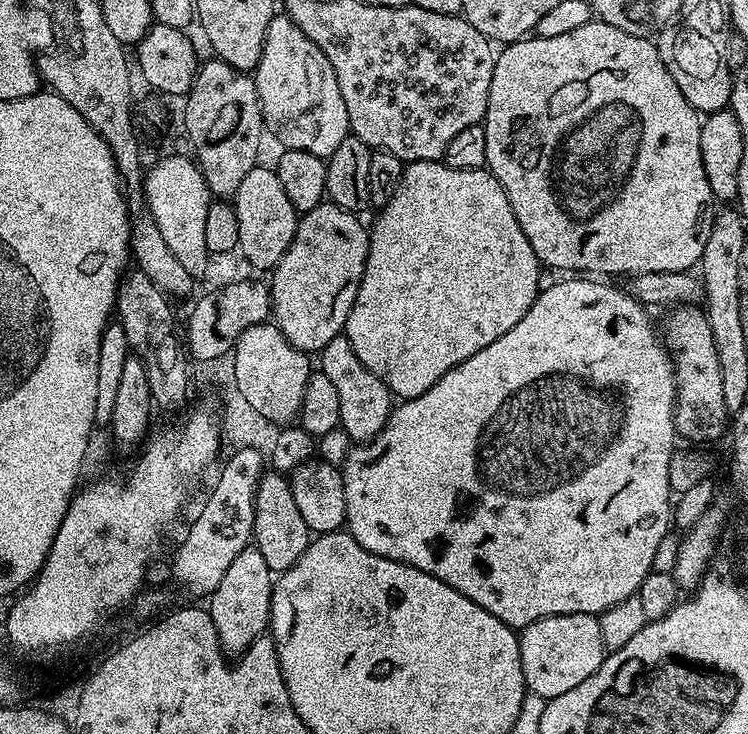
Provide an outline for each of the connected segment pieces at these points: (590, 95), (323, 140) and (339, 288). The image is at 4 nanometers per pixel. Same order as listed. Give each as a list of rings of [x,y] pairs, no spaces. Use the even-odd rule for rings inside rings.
[[[593,18],[586,26],[570,30],[570,34],[555,38],[533,35],[505,44],[496,52],[490,98],[482,121],[486,134],[486,167],[502,182],[502,190],[506,190],[506,198],[510,198],[510,210],[514,210],[514,218],[518,218],[518,226],[522,226],[522,234],[526,234],[530,246],[534,246],[534,254],[541,265],[561,268],[564,274],[599,274],[604,278],[616,278],[612,276],[623,272],[686,272],[699,265],[714,219],[714,197],[703,169],[699,145],[701,121],[701,113],[686,102],[686,94],[678,90],[674,74],[666,70],[659,47],[649,37],[626,34],[626,30],[618,30],[618,26]]]
[[[273,15],[270,26],[266,26],[266,42],[254,79],[264,127],[276,135],[277,142],[284,144],[280,146],[285,149],[306,150],[306,154],[327,158],[350,135],[346,102],[342,102],[334,66],[330,66],[326,54],[288,16]]]
[[[321,202],[297,219],[294,242],[271,269],[271,319],[299,352],[318,354],[330,338],[343,333],[368,257],[369,229],[360,219],[337,204]]]

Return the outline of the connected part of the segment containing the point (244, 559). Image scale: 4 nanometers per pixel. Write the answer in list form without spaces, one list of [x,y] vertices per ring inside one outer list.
[[[249,546],[230,562],[226,574],[222,574],[222,582],[207,597],[206,607],[214,622],[214,630],[220,639],[220,647],[228,654],[245,652],[256,639],[269,631],[270,602],[274,573],[266,566],[266,558],[262,558],[255,546]]]

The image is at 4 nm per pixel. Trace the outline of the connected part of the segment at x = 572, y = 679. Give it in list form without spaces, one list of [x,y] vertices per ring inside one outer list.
[[[558,614],[538,618],[538,622],[525,626],[519,638],[524,687],[529,693],[540,695],[545,702],[586,682],[586,678],[602,666],[606,655],[599,619],[590,614]]]

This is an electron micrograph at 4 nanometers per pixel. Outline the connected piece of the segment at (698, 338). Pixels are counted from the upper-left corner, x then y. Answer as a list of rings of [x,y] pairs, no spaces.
[[[676,306],[672,317],[664,324],[668,335],[666,347],[676,370],[678,399],[676,402],[676,430],[685,441],[696,446],[708,446],[729,427],[730,415],[723,402],[722,371],[719,369],[718,353],[714,346],[714,335],[708,325],[705,309],[700,306]]]

